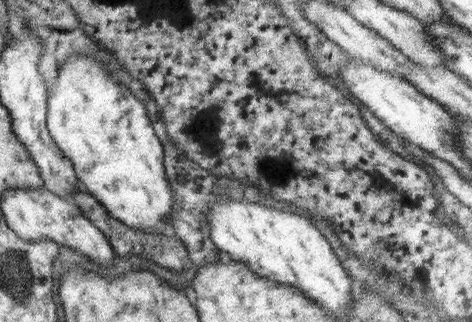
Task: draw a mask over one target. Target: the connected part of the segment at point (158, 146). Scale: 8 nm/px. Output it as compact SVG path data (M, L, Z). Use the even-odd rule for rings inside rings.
M72 54L60 64L59 75L49 98L52 136L56 138L64 156L72 161L80 184L102 206L106 206L110 216L144 232L162 233L163 229L158 227L158 223L170 224L170 214L174 210L174 195L170 181L166 179L163 145L140 99L136 99L126 84L115 81L108 65L98 62L96 58L85 57L84 54Z

